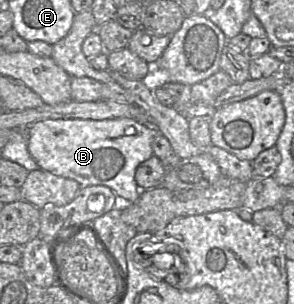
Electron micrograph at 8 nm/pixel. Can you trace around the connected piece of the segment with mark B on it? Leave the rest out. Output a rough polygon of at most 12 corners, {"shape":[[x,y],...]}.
{"shape":[[135,119],[27,127],[40,167],[134,202],[157,130]]}

